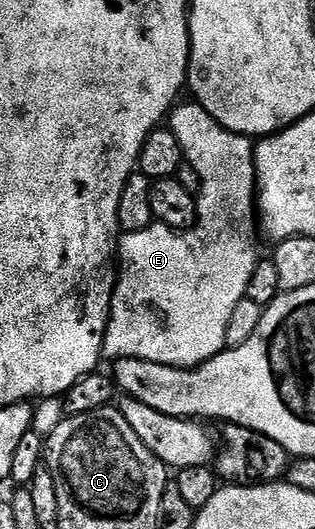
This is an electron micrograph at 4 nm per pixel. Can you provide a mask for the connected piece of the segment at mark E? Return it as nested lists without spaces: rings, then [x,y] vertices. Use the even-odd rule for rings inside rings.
[[[199,103],[192,105],[177,104],[170,114],[170,128],[178,143],[184,148],[187,164],[200,176],[200,188],[196,198],[196,225],[187,231],[177,231],[159,223],[147,225],[142,231],[124,233],[118,241],[118,276],[116,290],[112,293],[112,314],[108,316],[108,330],[104,336],[104,353],[112,359],[133,357],[143,361],[153,361],[163,365],[173,365],[175,369],[190,369],[216,357],[226,345],[226,327],[230,323],[230,315],[234,315],[234,307],[248,296],[250,275],[254,275],[254,267],[258,260],[256,254],[256,233],[258,237],[258,198],[256,196],[256,155],[254,141],[242,133],[231,133],[207,113]]]

